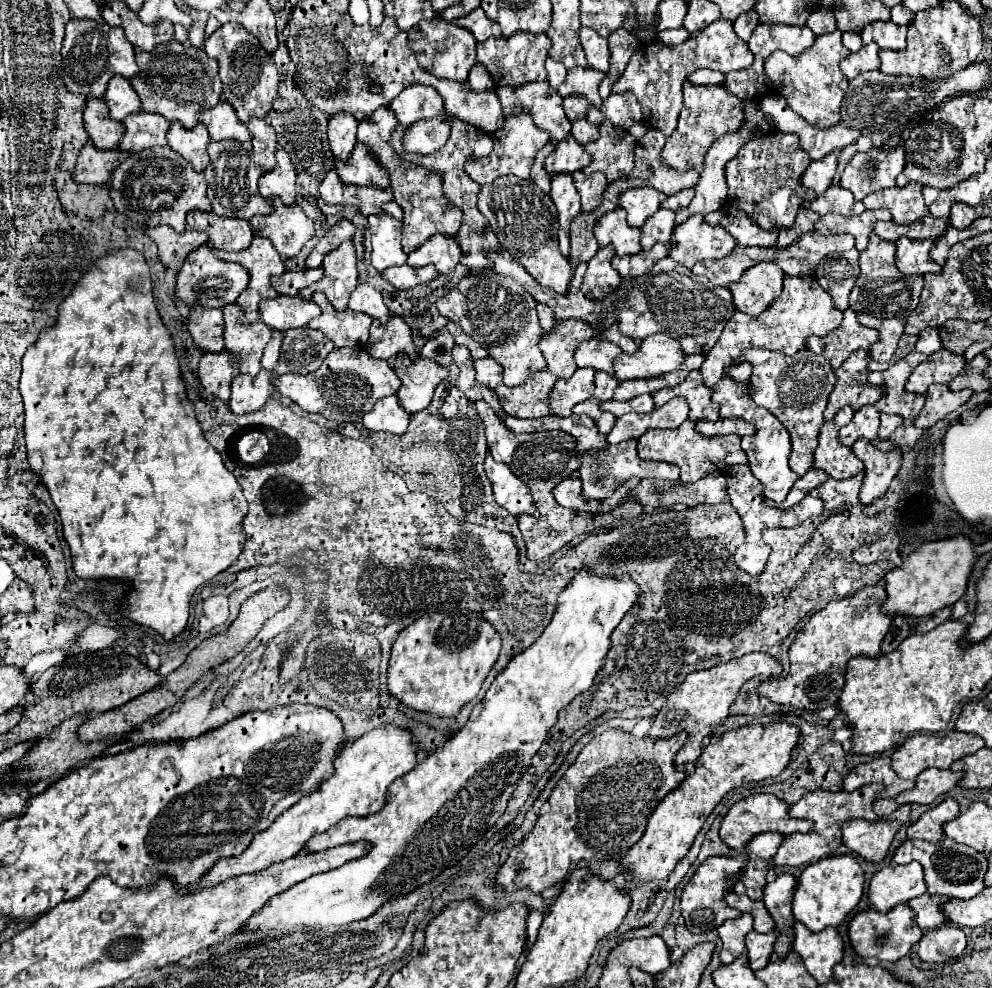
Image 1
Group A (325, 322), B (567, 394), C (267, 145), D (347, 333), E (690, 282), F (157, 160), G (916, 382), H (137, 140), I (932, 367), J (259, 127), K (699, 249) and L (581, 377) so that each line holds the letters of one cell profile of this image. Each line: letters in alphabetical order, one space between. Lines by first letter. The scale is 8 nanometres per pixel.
A D
B L
C J
E
F
G I
H
K

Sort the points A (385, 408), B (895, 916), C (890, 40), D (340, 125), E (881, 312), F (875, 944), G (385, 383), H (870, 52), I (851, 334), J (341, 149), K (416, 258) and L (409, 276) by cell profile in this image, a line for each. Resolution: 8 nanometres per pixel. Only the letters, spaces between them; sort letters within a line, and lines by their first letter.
A
B F
C
D J
E
G
H
I
K
L

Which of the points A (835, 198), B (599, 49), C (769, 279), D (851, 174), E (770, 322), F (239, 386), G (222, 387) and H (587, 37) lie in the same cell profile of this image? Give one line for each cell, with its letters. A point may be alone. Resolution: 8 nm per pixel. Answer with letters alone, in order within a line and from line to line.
A
B H
C
D
E
F
G

